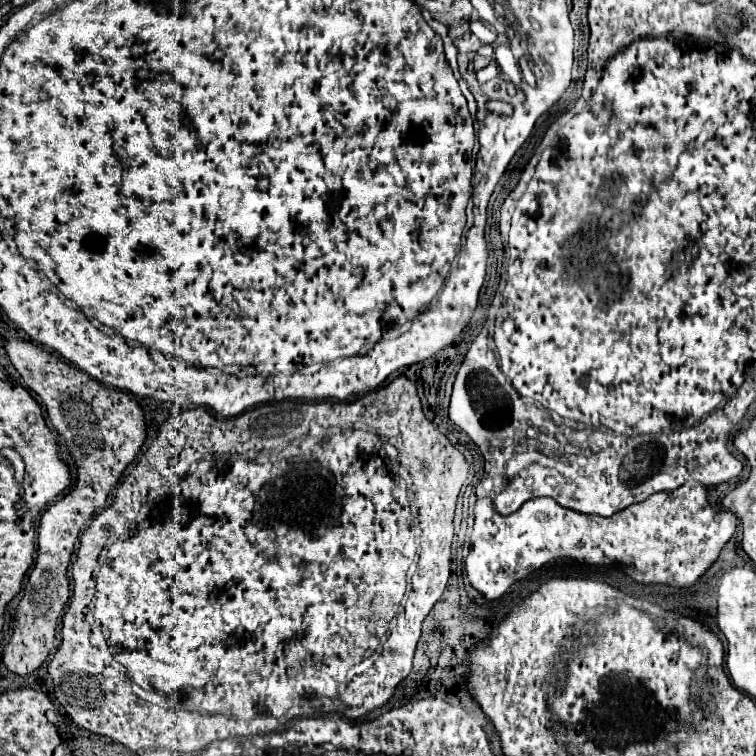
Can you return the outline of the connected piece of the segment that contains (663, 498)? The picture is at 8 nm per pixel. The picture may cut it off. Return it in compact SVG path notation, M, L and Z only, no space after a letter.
M686 482L676 490L652 494L640 504L632 504L608 518L580 514L564 510L554 498L534 498L520 506L510 516L502 516L494 510L490 498L480 498L474 508L474 530L472 546L466 558L466 574L472 584L486 600L502 598L510 584L530 576L534 570L562 559L592 566L609 566L620 569L636 582L644 584L666 584L674 588L694 586L702 574L716 562L720 550L732 538L736 530L736 516L730 512L714 512L706 498L706 486L700 482Z

